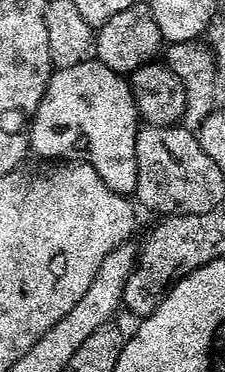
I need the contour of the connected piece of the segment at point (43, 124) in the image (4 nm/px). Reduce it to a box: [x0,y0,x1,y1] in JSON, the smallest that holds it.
[27,59,139,191]

